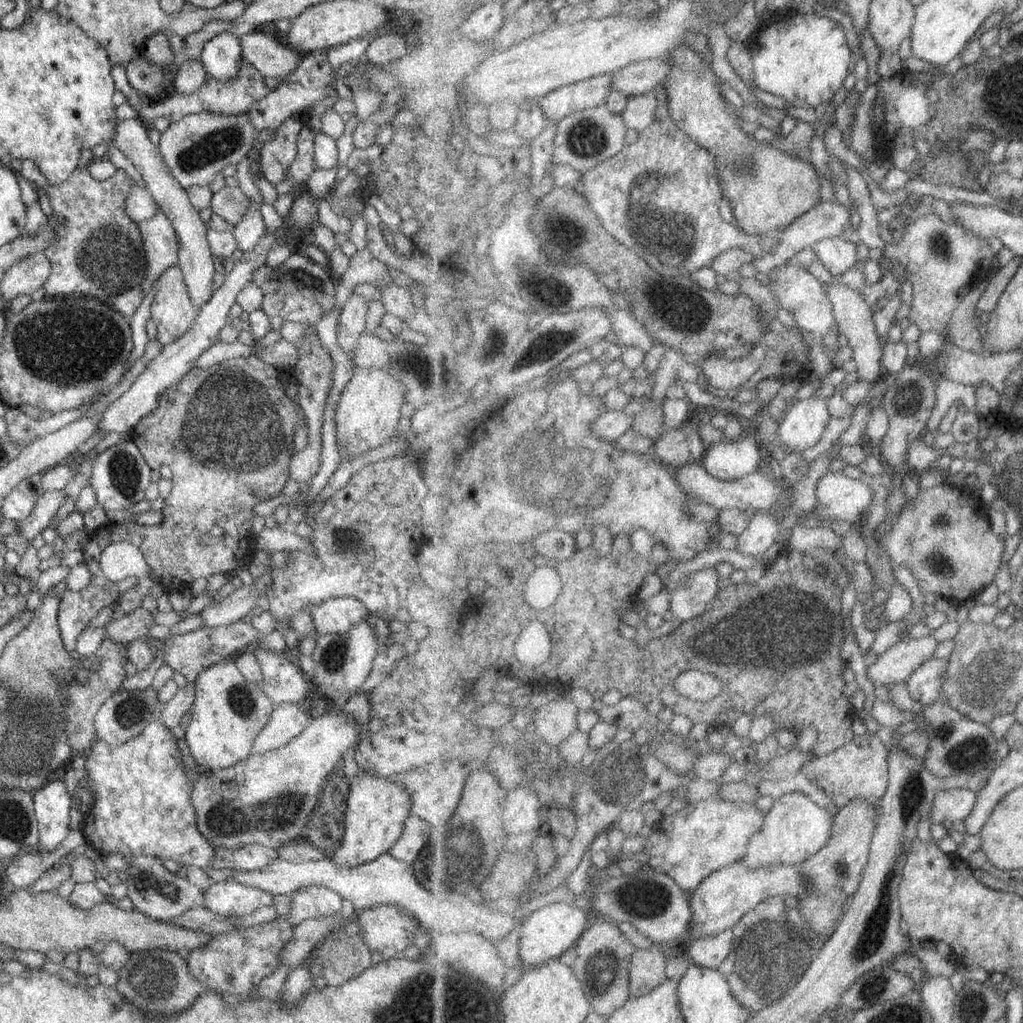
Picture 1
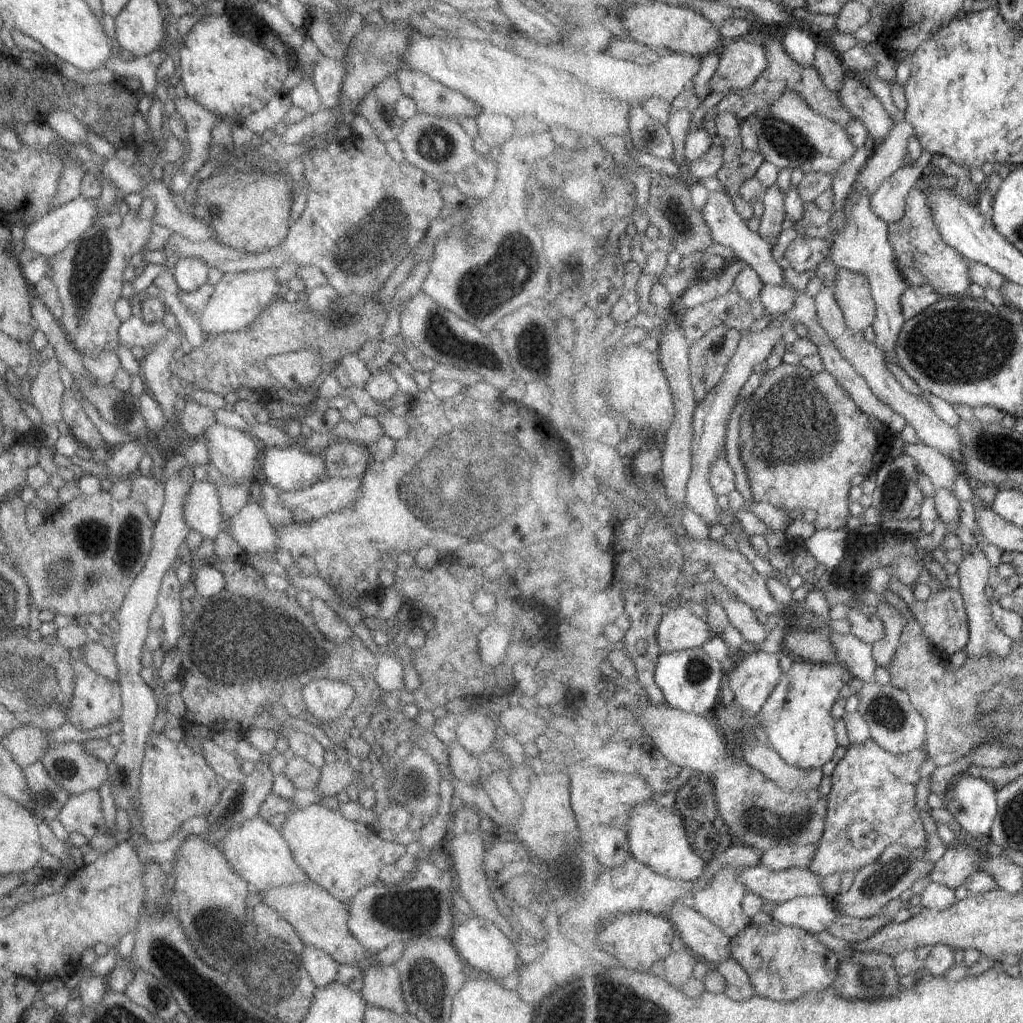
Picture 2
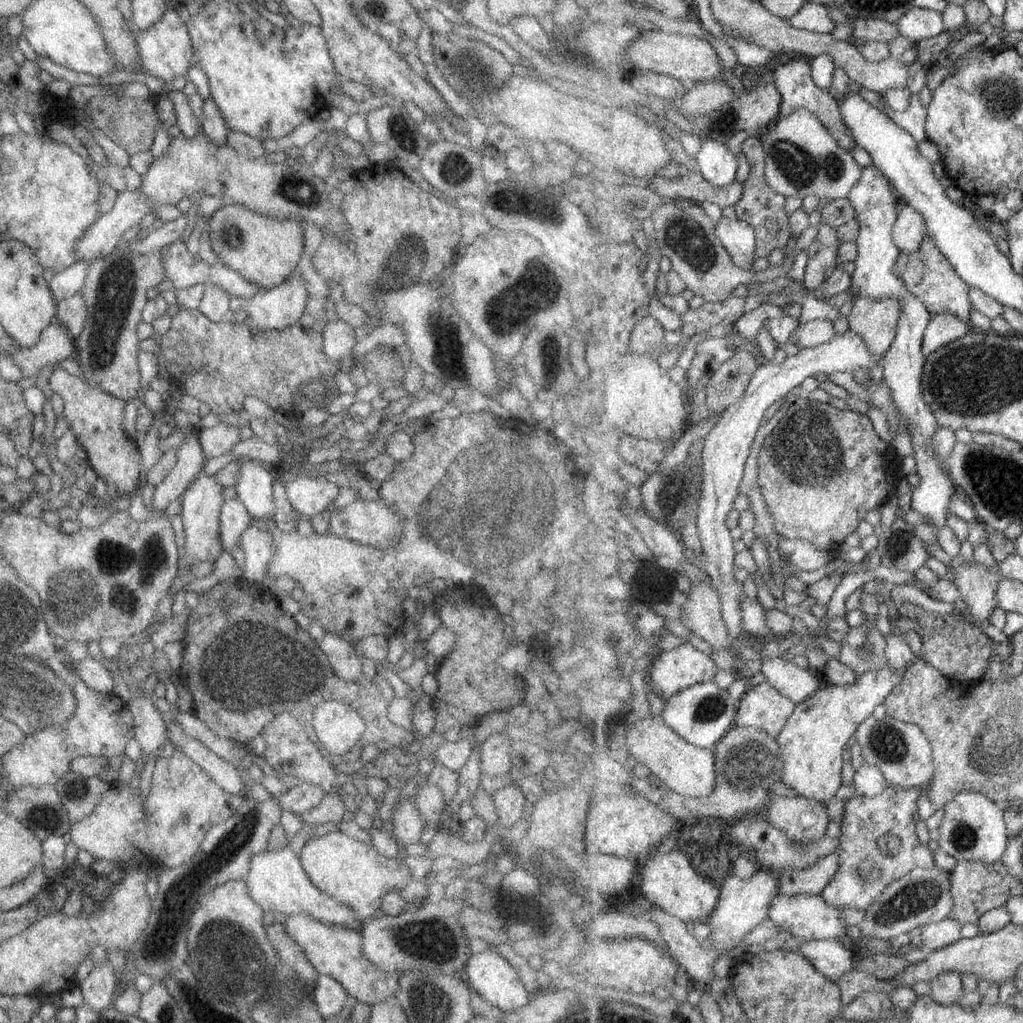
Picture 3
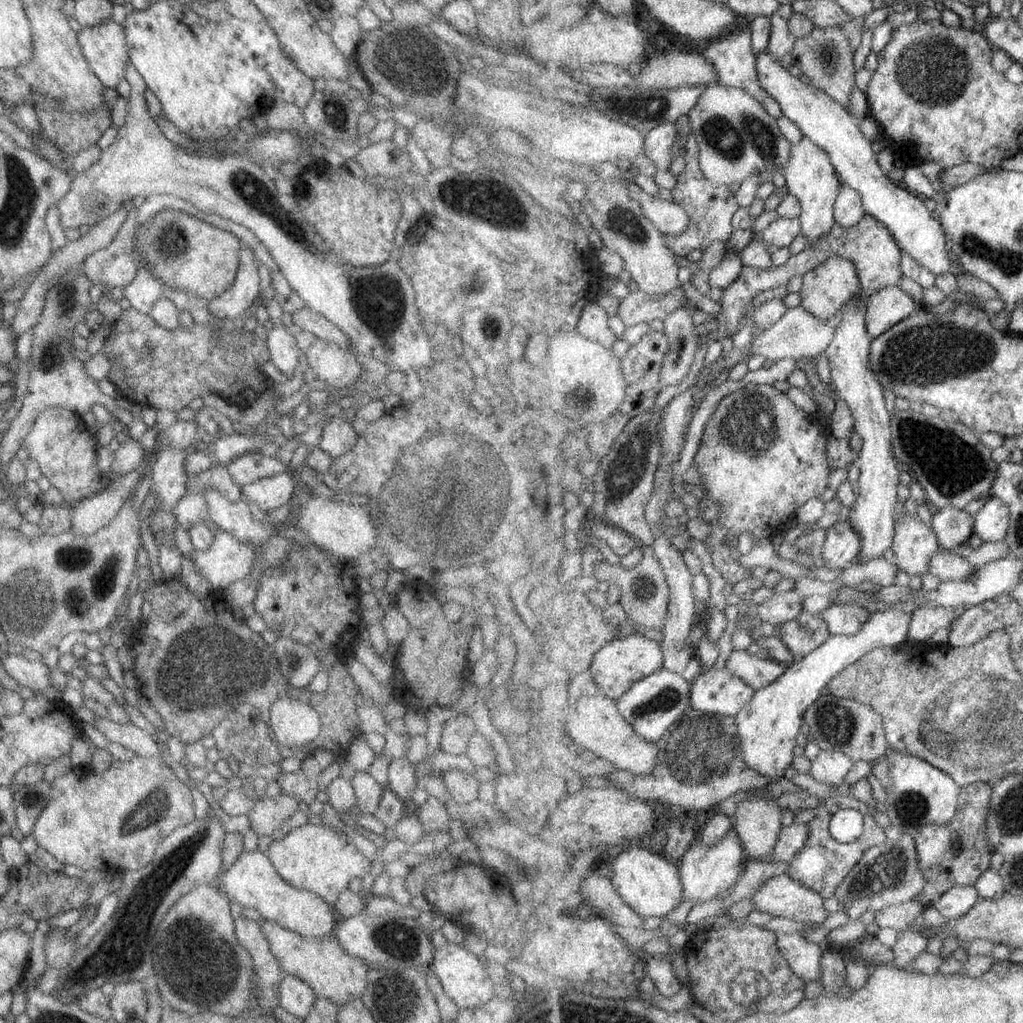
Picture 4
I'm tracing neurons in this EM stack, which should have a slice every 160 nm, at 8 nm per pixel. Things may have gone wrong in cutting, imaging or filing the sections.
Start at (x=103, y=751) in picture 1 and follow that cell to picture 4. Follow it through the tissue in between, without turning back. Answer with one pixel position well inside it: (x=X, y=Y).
(x=824, y=863)

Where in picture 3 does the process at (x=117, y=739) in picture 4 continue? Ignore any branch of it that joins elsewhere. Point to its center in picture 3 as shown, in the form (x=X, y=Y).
(x=228, y=779)

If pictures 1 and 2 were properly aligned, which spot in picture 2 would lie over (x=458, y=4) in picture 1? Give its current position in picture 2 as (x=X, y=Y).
(x=566, y=11)

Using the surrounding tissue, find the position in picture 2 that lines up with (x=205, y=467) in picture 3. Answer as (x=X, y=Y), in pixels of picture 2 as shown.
(x=190, y=448)

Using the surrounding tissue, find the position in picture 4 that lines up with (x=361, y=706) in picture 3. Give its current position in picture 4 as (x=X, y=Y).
(x=315, y=699)

